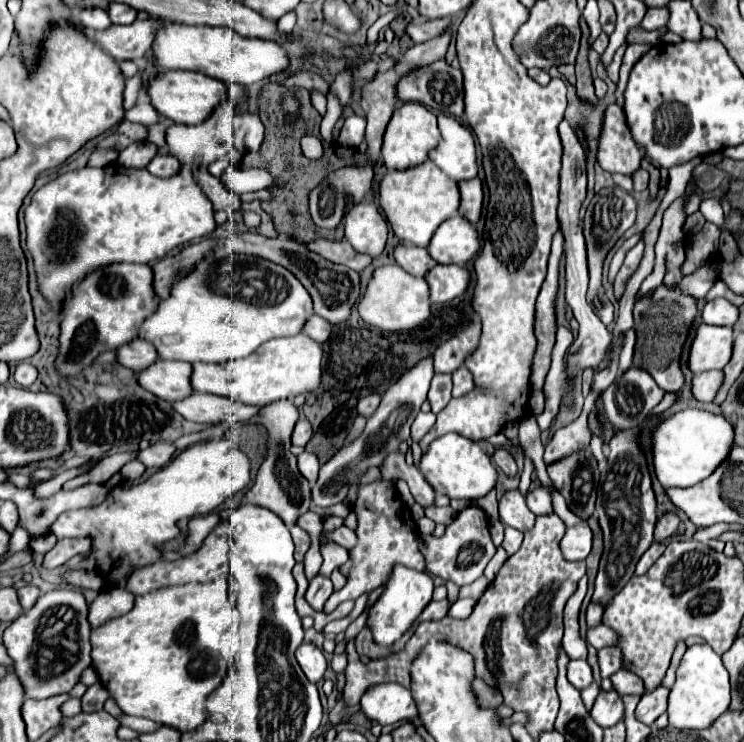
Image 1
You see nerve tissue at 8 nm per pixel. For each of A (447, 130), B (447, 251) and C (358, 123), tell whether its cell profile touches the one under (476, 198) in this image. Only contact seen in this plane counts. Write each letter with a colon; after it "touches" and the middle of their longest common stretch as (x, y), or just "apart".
A: touches (467, 179)
B: touches (466, 218)
C: apart

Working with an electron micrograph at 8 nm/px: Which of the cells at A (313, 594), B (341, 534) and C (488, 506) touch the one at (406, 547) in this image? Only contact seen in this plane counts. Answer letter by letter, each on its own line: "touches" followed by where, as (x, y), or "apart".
A: touches (326, 601)
B: touches (357, 541)
C: apart

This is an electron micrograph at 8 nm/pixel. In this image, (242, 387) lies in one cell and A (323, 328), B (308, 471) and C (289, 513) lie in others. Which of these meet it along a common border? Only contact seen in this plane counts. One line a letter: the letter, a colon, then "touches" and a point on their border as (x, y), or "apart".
A: touches (312, 337)
B: apart
C: touches (276, 402)

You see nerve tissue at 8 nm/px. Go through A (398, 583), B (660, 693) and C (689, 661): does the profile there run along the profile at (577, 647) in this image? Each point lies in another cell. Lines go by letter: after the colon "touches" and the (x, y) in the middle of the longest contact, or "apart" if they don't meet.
A: apart
B: apart
C: apart

